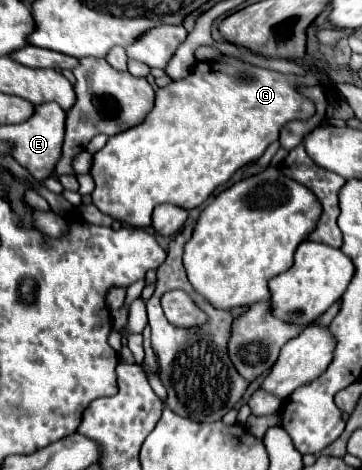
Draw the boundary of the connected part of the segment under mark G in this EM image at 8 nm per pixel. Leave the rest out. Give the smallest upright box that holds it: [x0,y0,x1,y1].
[93,56,325,228]

